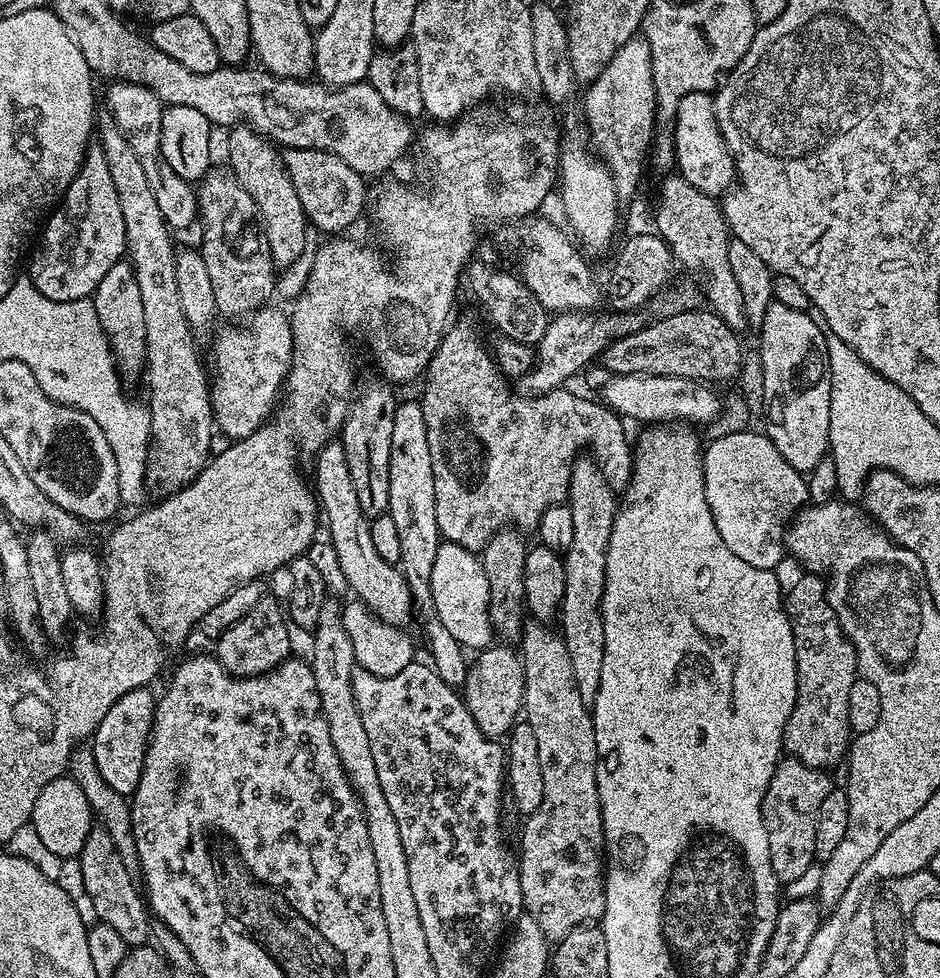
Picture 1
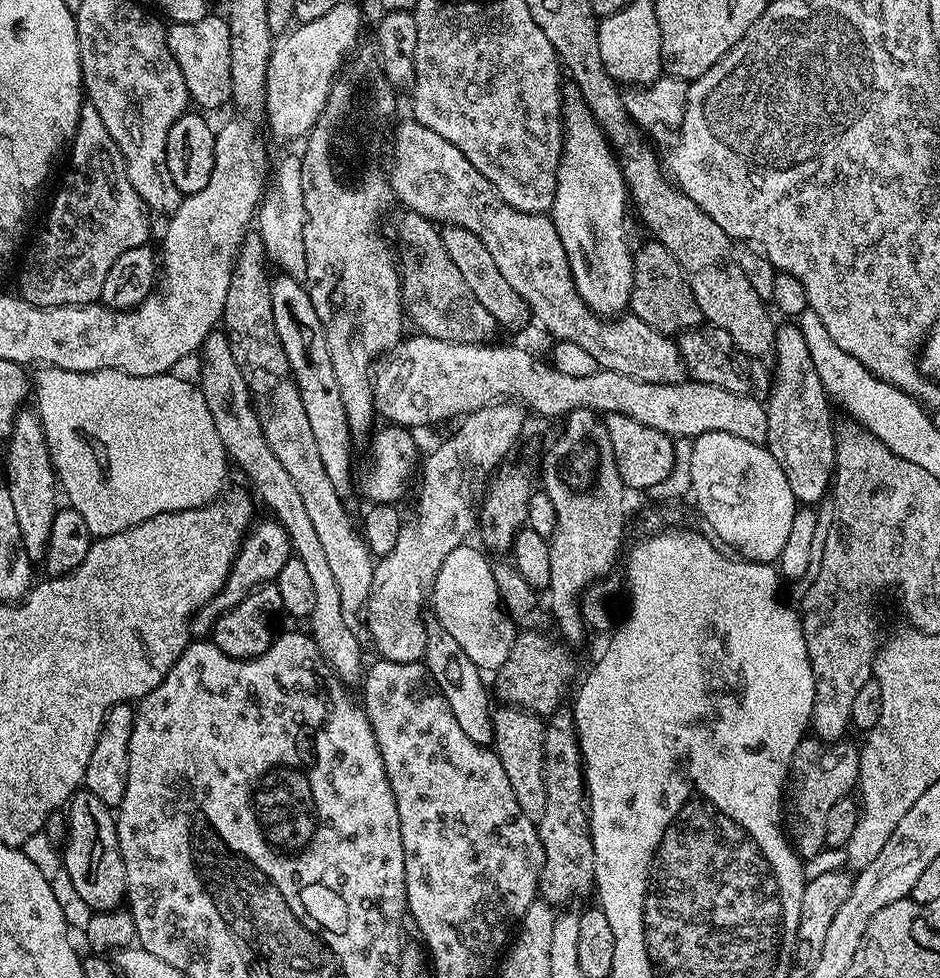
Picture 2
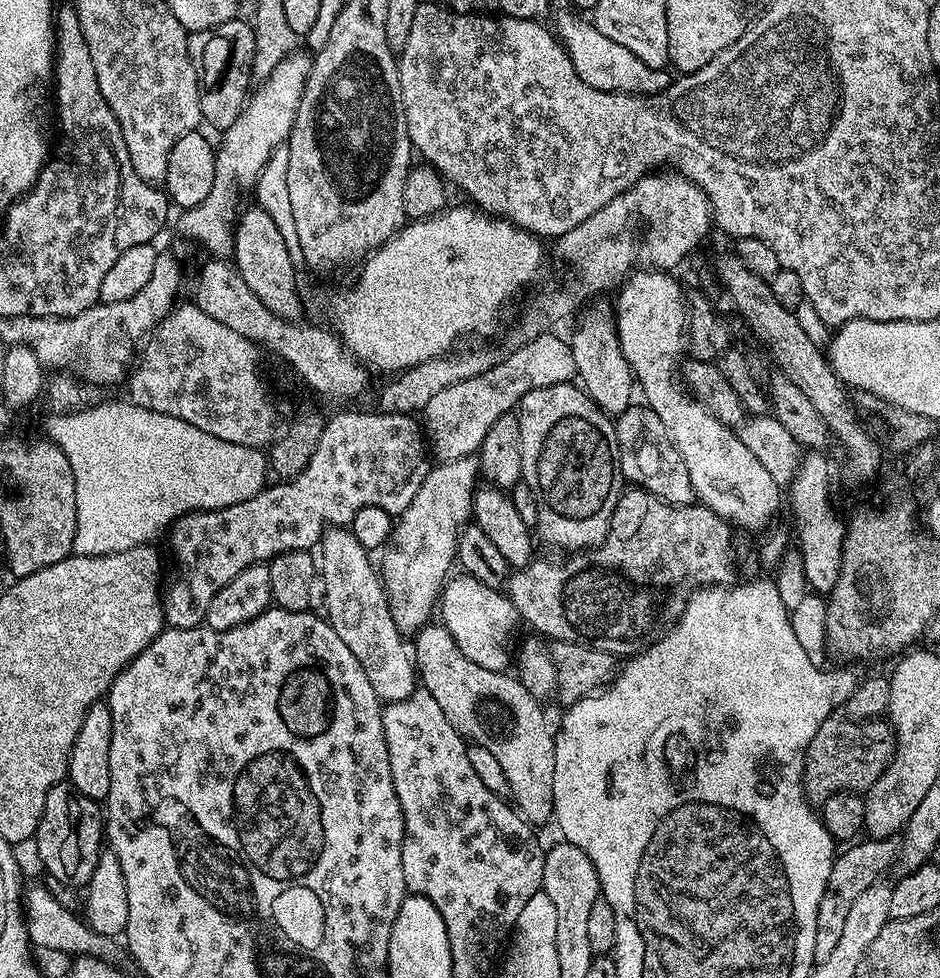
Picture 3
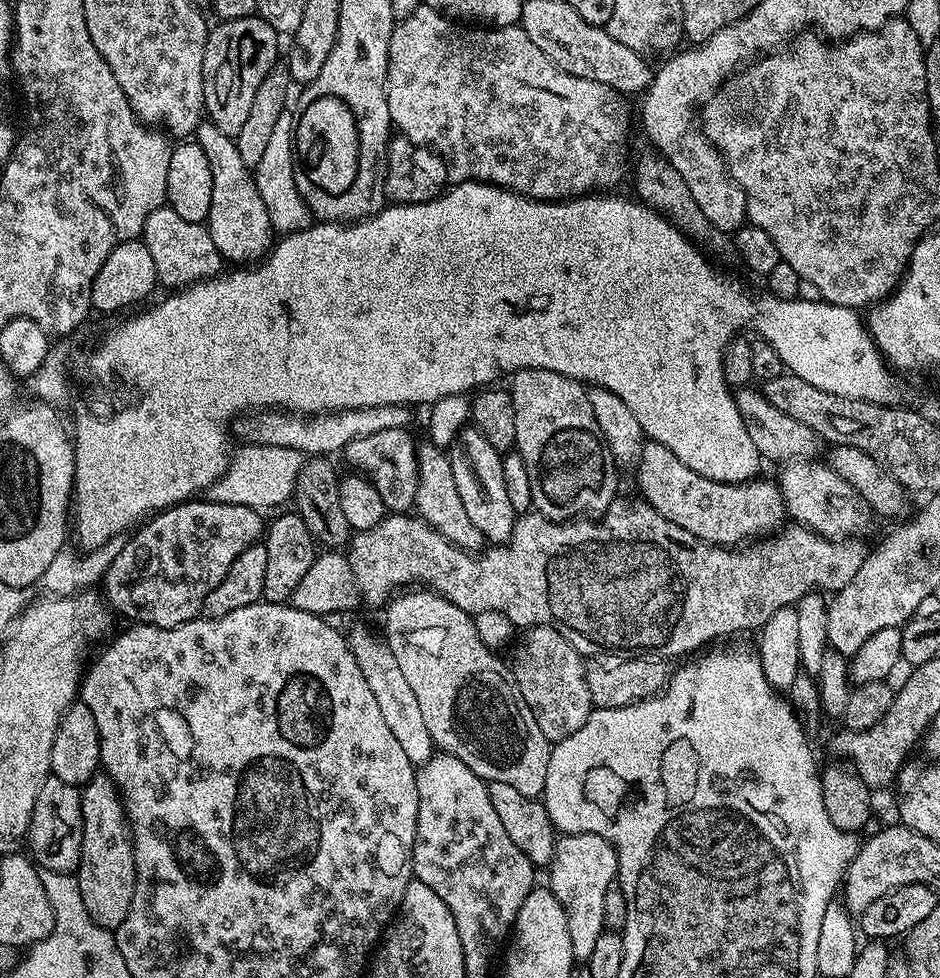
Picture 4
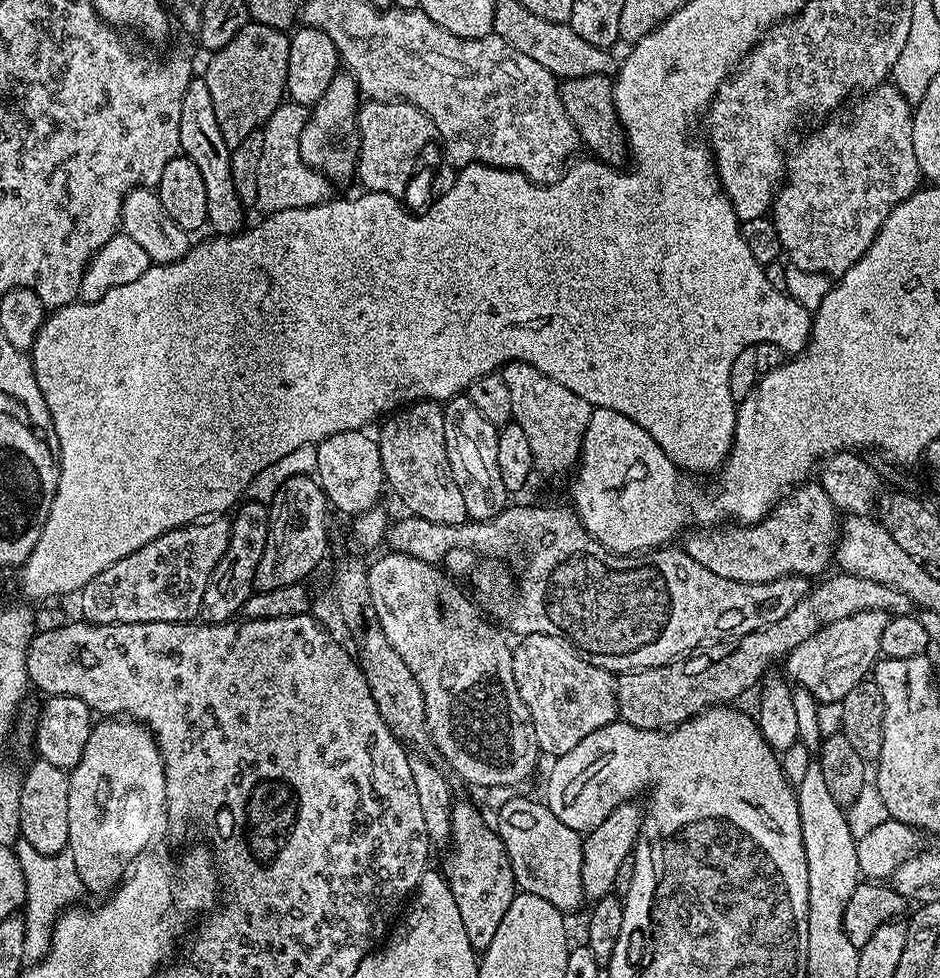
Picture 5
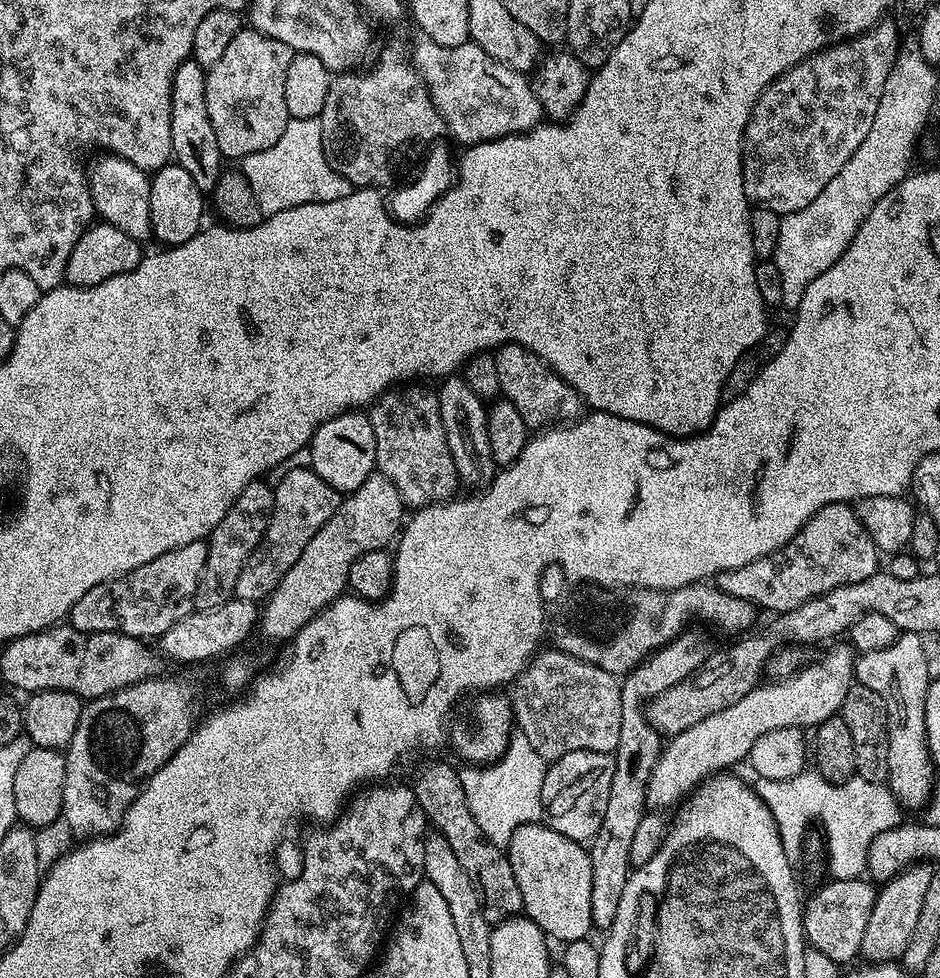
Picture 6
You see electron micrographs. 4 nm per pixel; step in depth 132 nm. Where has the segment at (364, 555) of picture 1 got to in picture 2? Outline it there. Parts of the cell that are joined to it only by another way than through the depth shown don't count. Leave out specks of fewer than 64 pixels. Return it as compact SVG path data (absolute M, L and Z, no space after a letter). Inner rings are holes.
M280 274L271 281L270 302L274 306L274 330L278 330L278 342L282 342L282 350L286 350L286 362L291 379L302 398L302 406L306 406L306 418L310 418L310 430L314 434L314 442L318 442L318 455L322 458L322 467L330 478L330 486L341 498L348 498L354 492L354 468L352 472L352 443L354 437L348 429L346 410L342 406L342 394L338 394L338 378L334 378L334 366L330 362L330 346L326 342L326 334L322 330L322 322L318 322L318 313L314 310L314 302L310 302L308 289L297 277Z

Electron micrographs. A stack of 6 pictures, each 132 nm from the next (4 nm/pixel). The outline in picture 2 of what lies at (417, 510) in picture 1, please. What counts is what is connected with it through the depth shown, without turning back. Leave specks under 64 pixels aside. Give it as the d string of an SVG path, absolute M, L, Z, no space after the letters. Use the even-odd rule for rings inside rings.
M435 618L425 619L424 630L426 632L426 648L424 650L423 665L428 669L432 676L432 680L438 686L438 690L446 698L446 702L450 706L450 710L454 714L454 718L458 718L458 726L462 726L462 731L469 736L470 742L481 746L492 744L492 712L488 708L488 696L490 700L490 692L484 689L484 684L480 681L482 677L481 668L470 660L468 654L458 646L457 639L453 637Z

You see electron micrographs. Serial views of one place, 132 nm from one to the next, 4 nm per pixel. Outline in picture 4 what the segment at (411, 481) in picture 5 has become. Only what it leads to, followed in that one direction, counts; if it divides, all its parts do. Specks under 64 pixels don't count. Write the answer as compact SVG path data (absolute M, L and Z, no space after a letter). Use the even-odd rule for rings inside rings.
M431 442L419 445L416 453L418 458L418 494L416 495L415 511L442 538L449 540L464 552L479 553L485 547L486 541L482 530L474 526L474 521L462 507L462 498L458 494L458 486L454 486L454 470L449 453Z

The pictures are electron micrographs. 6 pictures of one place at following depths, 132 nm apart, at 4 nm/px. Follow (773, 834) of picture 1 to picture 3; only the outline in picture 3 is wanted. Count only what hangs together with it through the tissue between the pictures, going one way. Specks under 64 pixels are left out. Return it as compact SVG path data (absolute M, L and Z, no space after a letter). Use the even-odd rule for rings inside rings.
M833 714L824 719L804 751L804 796L813 806L822 806L826 798L839 792L867 793L896 752L895 729L887 721L854 721L839 716Z

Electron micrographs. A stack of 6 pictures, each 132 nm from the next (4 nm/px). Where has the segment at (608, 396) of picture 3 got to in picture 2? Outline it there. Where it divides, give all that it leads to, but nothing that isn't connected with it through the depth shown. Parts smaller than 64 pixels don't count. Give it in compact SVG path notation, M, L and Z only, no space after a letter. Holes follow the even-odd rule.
M571 82L565 83L562 88L562 139L564 150L556 171L556 197L550 213L552 224L558 230L558 238L562 238L582 302L586 302L589 310L597 316L608 318L623 313L629 307L632 295L634 252L631 247L628 249L628 240L624 237L624 203L627 205L630 197L604 129L592 117L591 110L584 105L579 90Z

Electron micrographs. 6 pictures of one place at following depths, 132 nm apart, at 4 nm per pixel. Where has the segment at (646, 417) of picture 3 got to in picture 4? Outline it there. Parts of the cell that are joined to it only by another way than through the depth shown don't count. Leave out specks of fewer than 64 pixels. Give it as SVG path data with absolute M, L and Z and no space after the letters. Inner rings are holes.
M653 440L640 445L640 455L634 467L636 467L636 484L644 495L641 497L651 508L658 510L662 518L674 522L674 526L682 526L682 530L690 530L690 534L694 534L699 540L705 540L707 544L740 546L757 538L771 537L785 523L786 509L779 483L772 481L771 484L768 480L760 480L761 478L753 478L747 484L714 482L690 470L690 466L686 466L686 462L678 458L678 454L674 454L669 448Z

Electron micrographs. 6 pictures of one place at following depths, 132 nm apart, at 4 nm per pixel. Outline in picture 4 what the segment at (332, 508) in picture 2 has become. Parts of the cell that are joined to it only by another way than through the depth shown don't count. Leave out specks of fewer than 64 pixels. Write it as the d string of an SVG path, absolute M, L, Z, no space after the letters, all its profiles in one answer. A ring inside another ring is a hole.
M368 628L354 629L352 633L347 633L346 639L354 654L354 662L358 662L358 670L362 670L366 677L366 683L370 685L370 691L374 693L374 699L382 709L382 719L386 721L386 726L390 726L394 739L401 744L406 758L410 758L413 766L424 764L434 755L430 730L426 730L426 722L422 719L422 710L414 698L414 690L406 683L402 670L398 670L398 662L394 659L388 641L383 635L376 633L375 636Z

